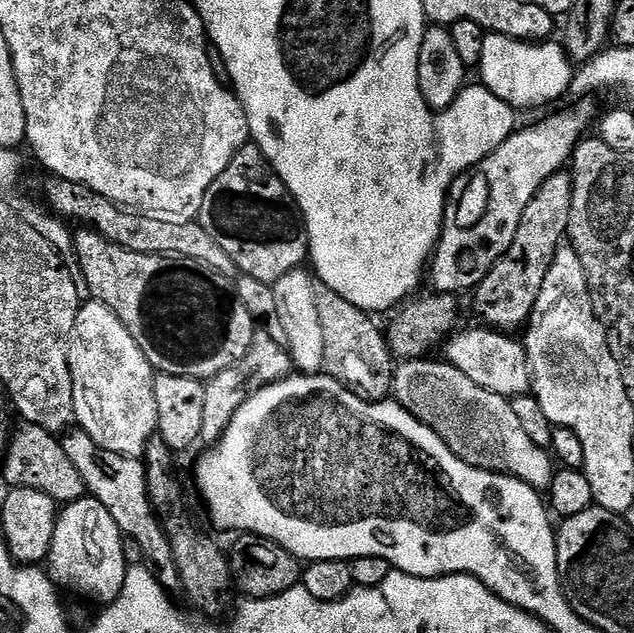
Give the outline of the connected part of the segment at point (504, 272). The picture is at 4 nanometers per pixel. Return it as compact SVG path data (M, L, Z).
M562 171L551 175L551 179L547 179L539 191L535 191L535 199L527 203L527 211L523 211L523 219L519 219L519 231L515 231L515 239L511 247L507 247L507 255L503 255L499 263L491 267L483 283L479 283L472 294L473 305L488 328L517 331L528 322L539 299L539 291L543 291L543 279L547 279L553 256L562 248L569 232L572 198L572 176Z

